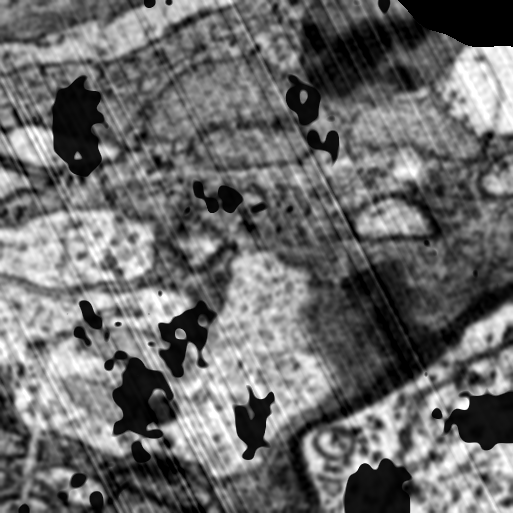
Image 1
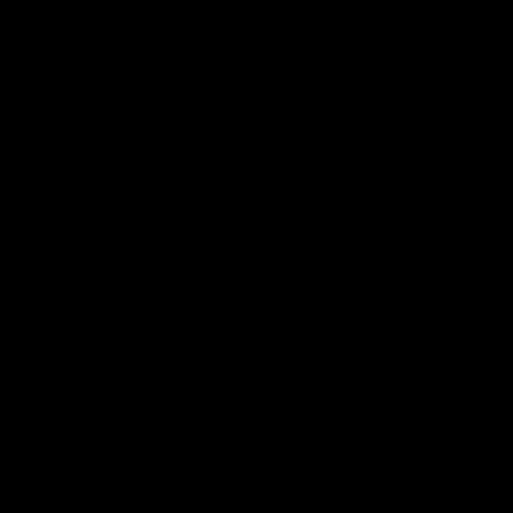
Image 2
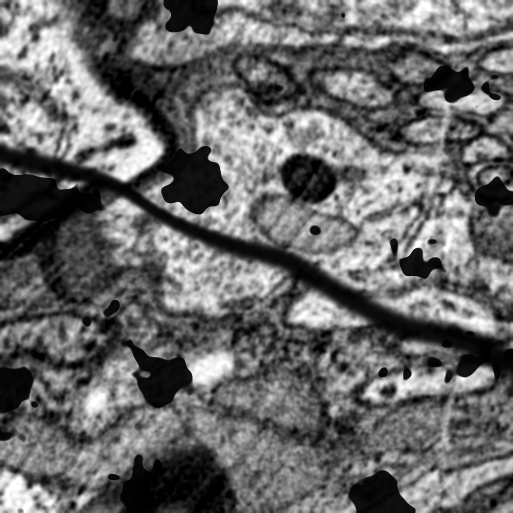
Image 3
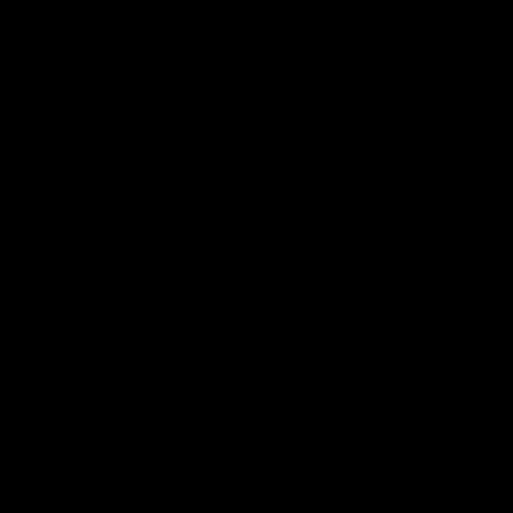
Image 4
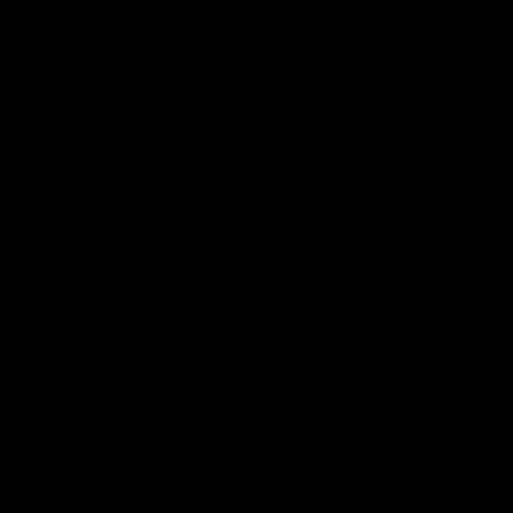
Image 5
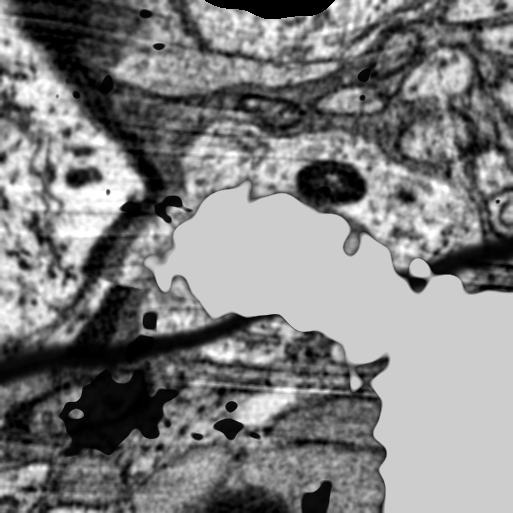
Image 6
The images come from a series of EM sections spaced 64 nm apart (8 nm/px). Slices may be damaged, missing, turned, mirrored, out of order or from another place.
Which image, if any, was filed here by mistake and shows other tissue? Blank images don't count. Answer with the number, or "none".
none

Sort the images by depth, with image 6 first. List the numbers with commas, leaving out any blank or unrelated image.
6, 3, 1

